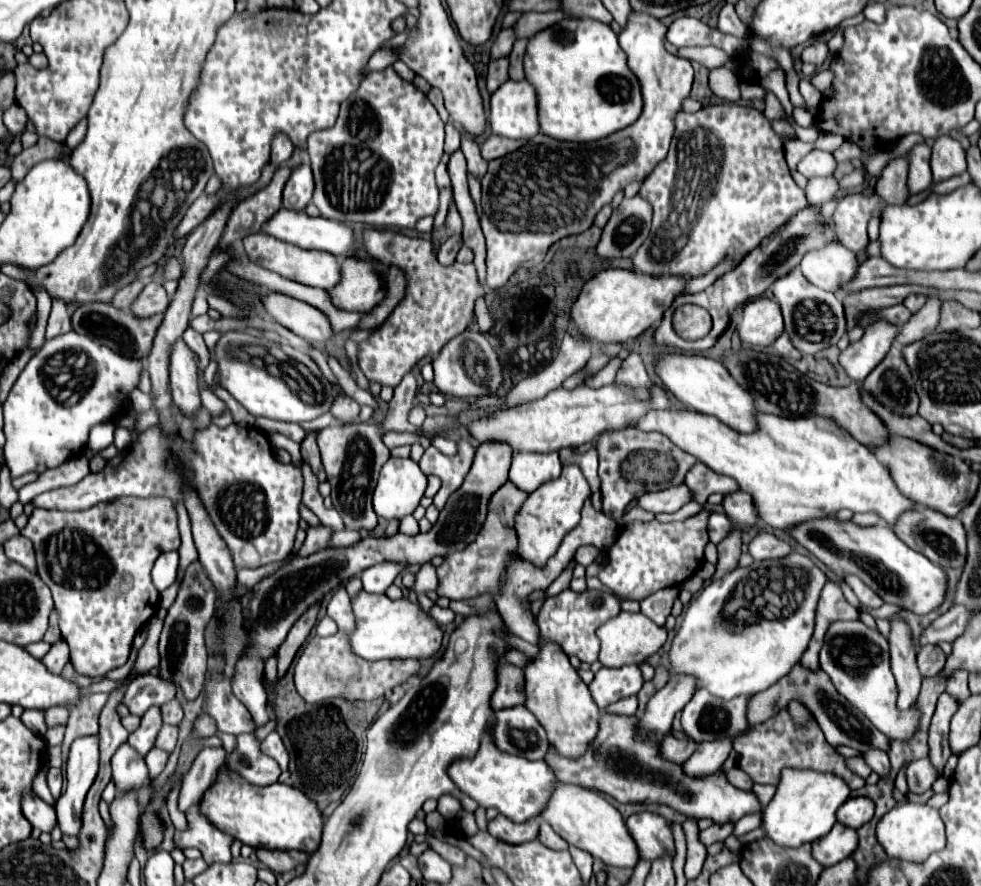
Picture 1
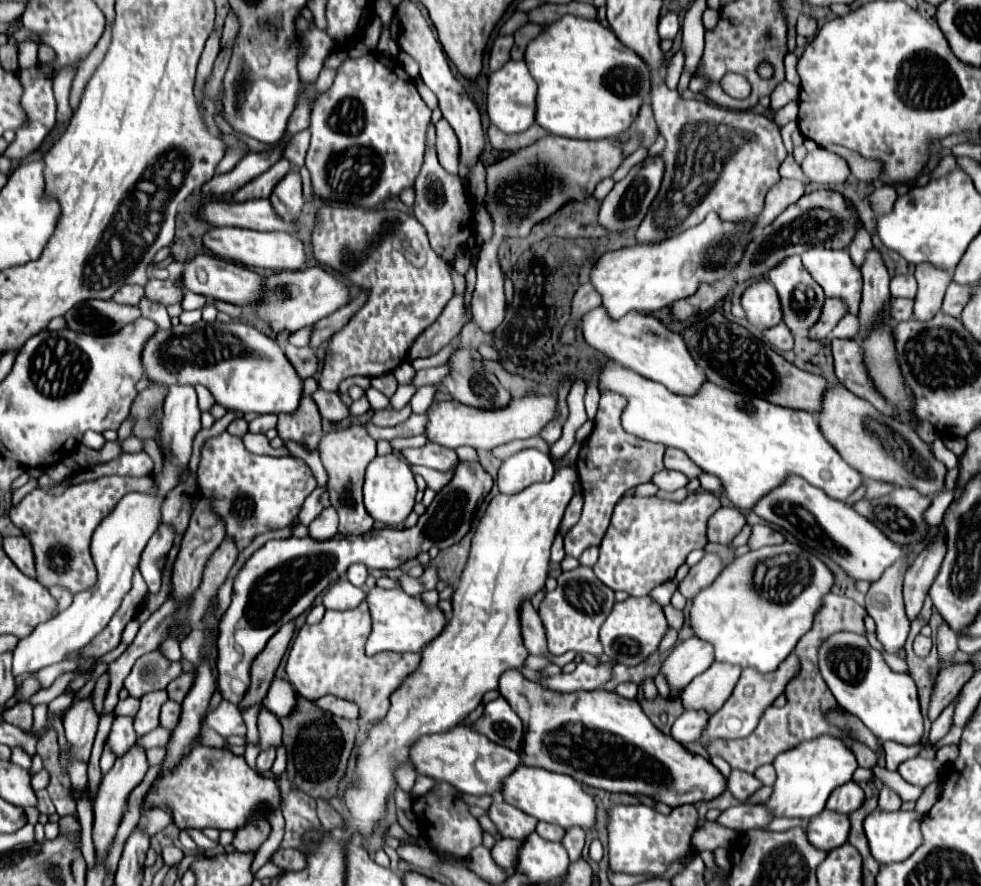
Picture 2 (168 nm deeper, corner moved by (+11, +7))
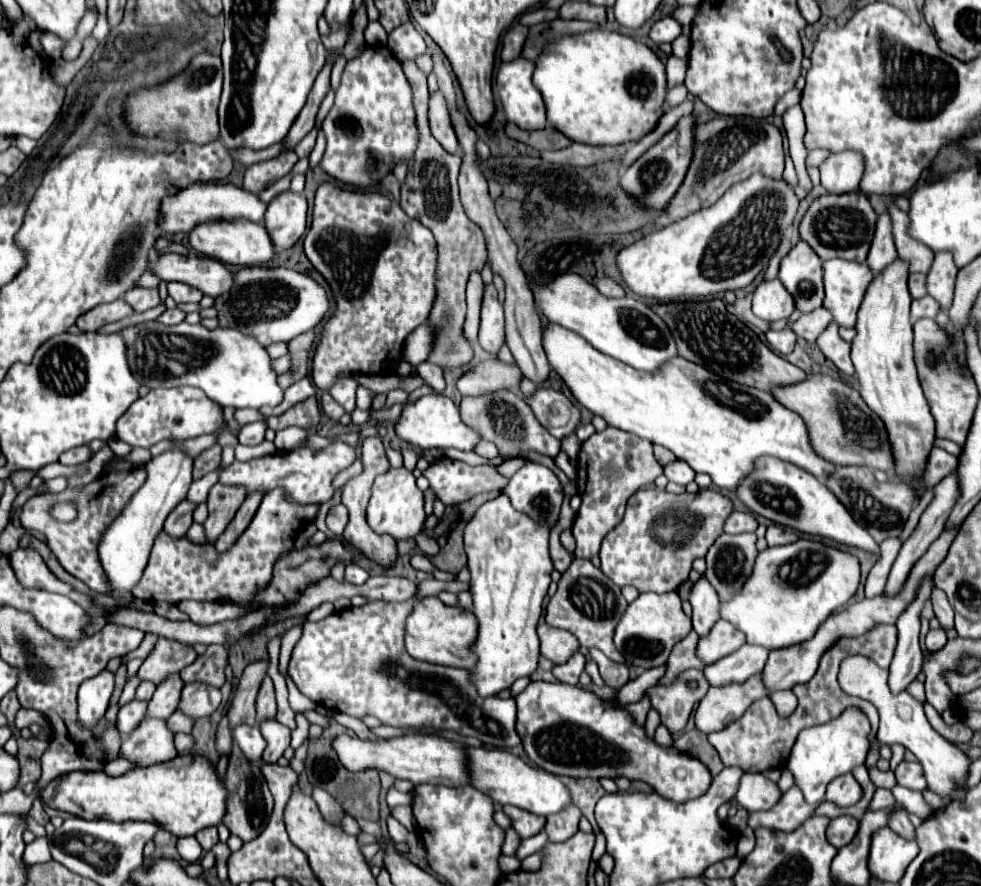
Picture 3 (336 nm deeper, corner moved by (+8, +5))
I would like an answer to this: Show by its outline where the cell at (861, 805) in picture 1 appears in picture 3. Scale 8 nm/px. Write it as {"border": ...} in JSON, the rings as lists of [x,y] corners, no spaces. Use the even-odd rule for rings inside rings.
{"border":[[[852,774],[838,776],[838,778],[834,778],[834,780],[828,784],[828,790],[826,790],[826,800],[828,800],[828,802],[834,802],[834,804],[838,804],[838,806],[852,806],[852,804],[856,804],[860,798],[862,798],[862,788],[860,788],[860,784],[854,780]]]}

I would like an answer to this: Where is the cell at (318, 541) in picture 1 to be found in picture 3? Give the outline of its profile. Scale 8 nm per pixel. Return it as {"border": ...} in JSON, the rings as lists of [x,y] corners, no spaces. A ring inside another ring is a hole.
{"border":[[[344,504],[332,506],[332,508],[328,510],[328,516],[326,516],[326,526],[328,526],[328,530],[332,530],[334,534],[340,536],[340,534],[344,532],[346,524],[348,524],[348,510],[346,510],[346,506],[344,506]]]}

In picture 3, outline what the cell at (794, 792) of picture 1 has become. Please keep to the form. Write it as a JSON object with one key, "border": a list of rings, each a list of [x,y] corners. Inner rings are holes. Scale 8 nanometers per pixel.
{"border":[[[846,708],[834,720],[818,724],[814,728],[804,728],[792,748],[792,756],[788,758],[788,770],[796,778],[796,786],[804,792],[804,798],[812,802],[824,800],[826,786],[832,778],[852,772],[852,768],[864,764],[868,748],[870,748],[870,722],[868,716],[860,708]]]}

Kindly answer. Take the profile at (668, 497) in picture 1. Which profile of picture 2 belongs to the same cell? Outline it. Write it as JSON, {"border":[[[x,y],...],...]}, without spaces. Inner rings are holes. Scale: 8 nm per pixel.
{"border":[[[661,470],[659,474],[653,476],[651,480],[659,490],[665,490],[665,492],[675,492],[683,486],[687,486],[687,478],[681,474],[681,472],[675,472],[675,470]]]}

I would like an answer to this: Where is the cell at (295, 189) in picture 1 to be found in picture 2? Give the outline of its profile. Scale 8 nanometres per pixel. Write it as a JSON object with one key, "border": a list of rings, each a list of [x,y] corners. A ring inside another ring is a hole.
{"border":[[[289,172],[273,190],[271,198],[273,208],[283,218],[297,218],[303,208],[303,196],[301,196],[301,174]]]}

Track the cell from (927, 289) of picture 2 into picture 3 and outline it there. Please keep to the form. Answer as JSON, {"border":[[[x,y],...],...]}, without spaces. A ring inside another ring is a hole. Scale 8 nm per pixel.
{"border":[[[938,252],[934,258],[934,264],[928,272],[928,294],[936,298],[946,310],[952,304],[952,292],[954,292],[954,280],[956,280],[956,264],[952,260],[950,252]]]}

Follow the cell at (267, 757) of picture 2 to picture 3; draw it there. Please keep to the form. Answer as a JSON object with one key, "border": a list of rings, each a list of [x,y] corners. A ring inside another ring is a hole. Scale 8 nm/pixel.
{"border":[[[274,718],[272,720],[262,720],[258,726],[260,726],[262,736],[268,742],[262,758],[266,762],[276,762],[284,754],[284,750],[290,746],[290,730],[286,726],[282,726],[280,722],[276,722]]]}

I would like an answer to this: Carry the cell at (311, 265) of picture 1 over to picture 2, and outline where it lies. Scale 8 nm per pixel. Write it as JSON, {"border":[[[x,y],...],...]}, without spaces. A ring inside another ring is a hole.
{"border":[[[213,228],[203,236],[205,246],[225,260],[239,262],[249,268],[265,270],[303,270],[307,264],[307,252],[297,236],[285,232],[255,232],[245,228]]]}

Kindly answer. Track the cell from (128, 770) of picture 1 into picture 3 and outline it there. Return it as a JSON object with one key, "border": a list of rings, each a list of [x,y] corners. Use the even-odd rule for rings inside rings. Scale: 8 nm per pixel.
{"border":[[[130,700],[128,704],[124,704],[118,712],[118,730],[128,736],[136,724],[146,716],[146,708],[148,708],[148,700]]]}

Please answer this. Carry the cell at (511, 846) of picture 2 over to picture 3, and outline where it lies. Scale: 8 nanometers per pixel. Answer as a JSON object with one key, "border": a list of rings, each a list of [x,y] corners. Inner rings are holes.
{"border":[[[542,830],[536,838],[522,840],[522,844],[520,844],[520,848],[518,848],[518,854],[516,854],[516,856],[522,860],[522,858],[526,858],[526,856],[530,856],[530,854],[538,852],[538,850],[542,850],[546,844],[548,844],[548,834]]]}

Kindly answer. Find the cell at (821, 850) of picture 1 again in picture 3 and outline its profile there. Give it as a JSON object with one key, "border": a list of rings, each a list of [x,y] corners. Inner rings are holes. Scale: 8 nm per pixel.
{"border":[[[838,816],[830,822],[826,838],[834,848],[842,848],[852,842],[858,832],[858,820],[852,816]]]}

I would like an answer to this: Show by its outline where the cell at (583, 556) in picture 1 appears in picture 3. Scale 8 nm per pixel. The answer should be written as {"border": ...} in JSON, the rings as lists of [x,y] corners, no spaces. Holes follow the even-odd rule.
{"border":[[[608,426],[604,432],[596,432],[586,440],[578,454],[576,464],[576,486],[582,498],[580,510],[572,524],[572,534],[576,538],[576,558],[590,560],[600,552],[604,536],[616,528],[624,516],[626,500],[640,488],[654,484],[662,474],[662,466],[656,462],[652,452],[652,442],[624,432],[620,428]]]}

